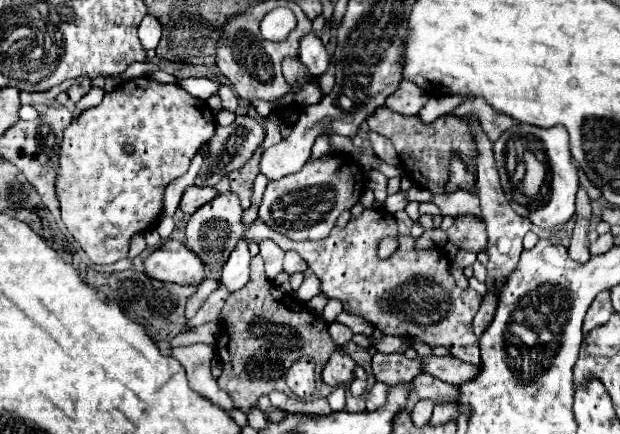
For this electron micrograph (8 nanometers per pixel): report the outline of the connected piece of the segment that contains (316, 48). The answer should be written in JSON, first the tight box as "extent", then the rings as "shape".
{"extent":[300,31,328,77],"shape":[[[314,31],[304,35],[304,39],[300,39],[300,61],[308,65],[308,71],[312,77],[322,75],[328,67],[326,47]]]}

